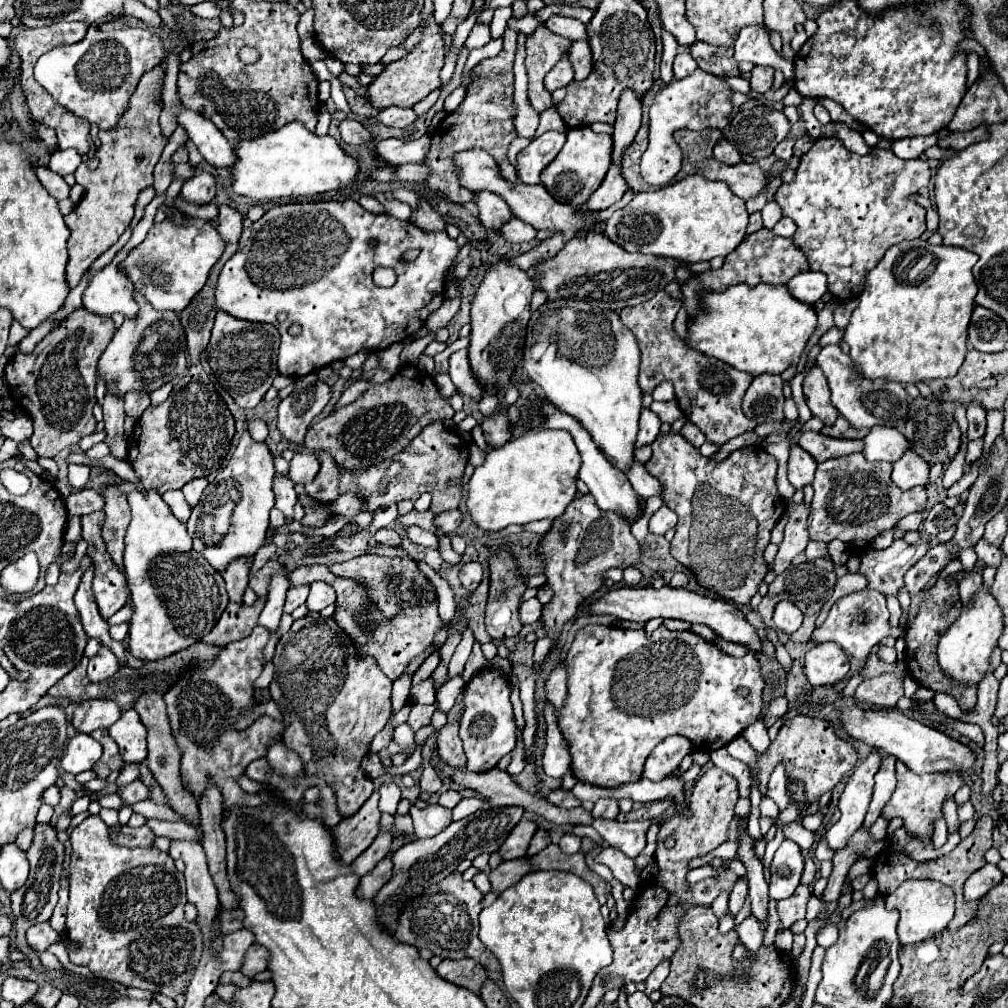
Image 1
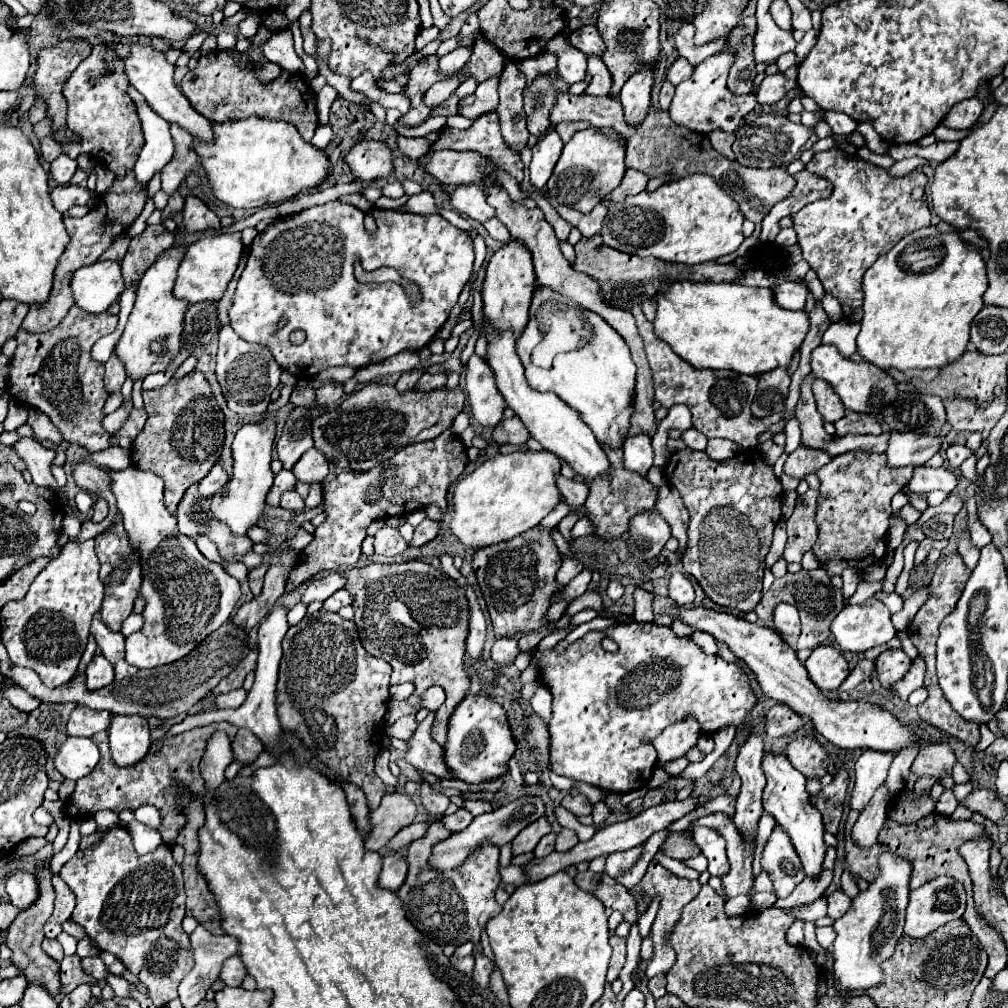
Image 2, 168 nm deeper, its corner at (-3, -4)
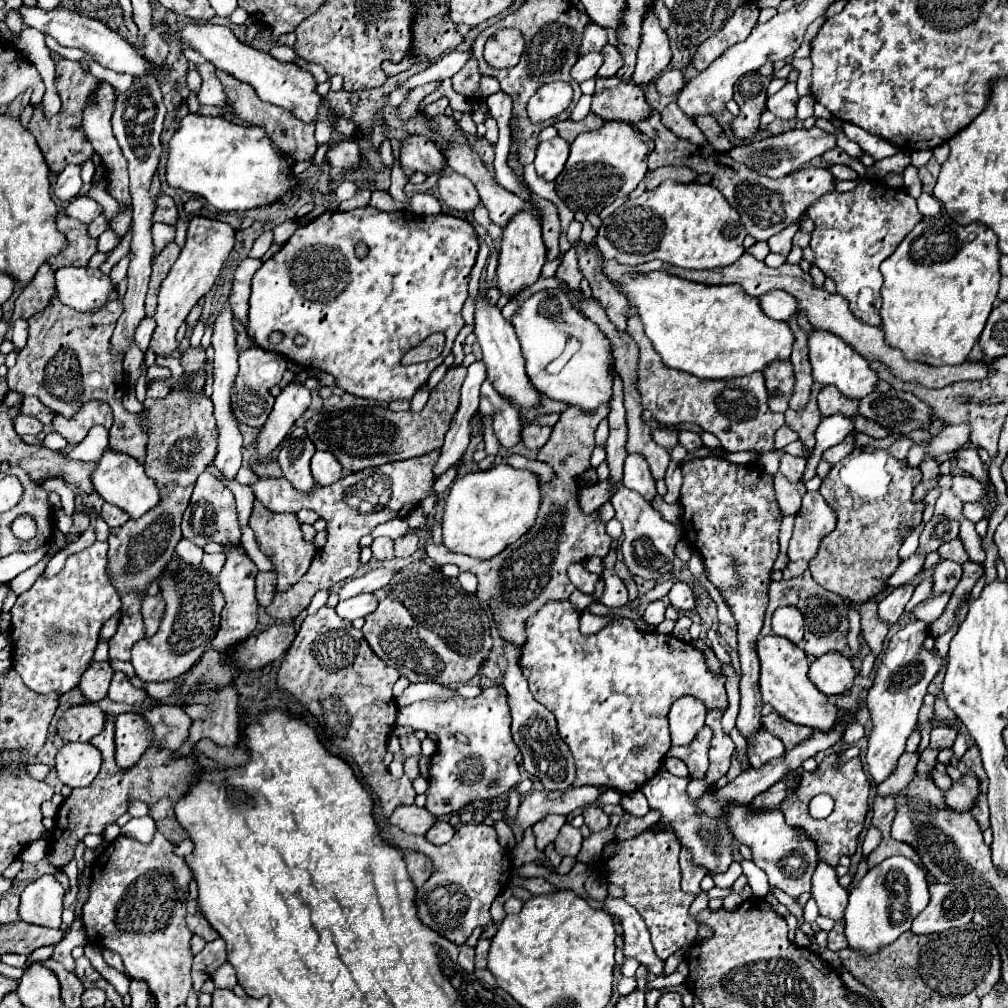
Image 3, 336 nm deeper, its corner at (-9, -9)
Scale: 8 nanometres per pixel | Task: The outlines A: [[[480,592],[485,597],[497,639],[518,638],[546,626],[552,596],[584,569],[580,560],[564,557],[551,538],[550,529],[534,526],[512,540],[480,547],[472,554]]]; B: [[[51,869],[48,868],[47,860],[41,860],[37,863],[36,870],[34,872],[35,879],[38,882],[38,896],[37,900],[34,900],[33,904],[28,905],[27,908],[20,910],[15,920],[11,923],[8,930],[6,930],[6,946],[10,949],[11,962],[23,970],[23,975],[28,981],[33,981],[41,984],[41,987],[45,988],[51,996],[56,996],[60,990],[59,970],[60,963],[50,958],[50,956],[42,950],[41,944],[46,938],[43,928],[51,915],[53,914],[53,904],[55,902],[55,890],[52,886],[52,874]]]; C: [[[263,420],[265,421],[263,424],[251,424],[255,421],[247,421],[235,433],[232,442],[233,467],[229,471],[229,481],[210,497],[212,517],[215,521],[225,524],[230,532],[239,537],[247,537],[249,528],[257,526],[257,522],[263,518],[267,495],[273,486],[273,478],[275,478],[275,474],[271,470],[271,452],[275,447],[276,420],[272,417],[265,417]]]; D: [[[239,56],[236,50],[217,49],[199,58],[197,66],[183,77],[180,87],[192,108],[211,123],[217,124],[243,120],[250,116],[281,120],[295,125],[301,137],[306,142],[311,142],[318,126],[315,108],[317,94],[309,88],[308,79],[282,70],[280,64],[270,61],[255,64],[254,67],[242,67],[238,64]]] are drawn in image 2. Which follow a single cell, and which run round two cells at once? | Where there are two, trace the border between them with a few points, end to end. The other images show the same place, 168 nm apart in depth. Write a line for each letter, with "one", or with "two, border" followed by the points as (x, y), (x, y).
A: two, border (563, 556), (555, 572), (555, 582), (562, 588)
B: one
C: one
D: two, border (254, 67), (255, 75), (262, 82), (268, 82), (282, 70)

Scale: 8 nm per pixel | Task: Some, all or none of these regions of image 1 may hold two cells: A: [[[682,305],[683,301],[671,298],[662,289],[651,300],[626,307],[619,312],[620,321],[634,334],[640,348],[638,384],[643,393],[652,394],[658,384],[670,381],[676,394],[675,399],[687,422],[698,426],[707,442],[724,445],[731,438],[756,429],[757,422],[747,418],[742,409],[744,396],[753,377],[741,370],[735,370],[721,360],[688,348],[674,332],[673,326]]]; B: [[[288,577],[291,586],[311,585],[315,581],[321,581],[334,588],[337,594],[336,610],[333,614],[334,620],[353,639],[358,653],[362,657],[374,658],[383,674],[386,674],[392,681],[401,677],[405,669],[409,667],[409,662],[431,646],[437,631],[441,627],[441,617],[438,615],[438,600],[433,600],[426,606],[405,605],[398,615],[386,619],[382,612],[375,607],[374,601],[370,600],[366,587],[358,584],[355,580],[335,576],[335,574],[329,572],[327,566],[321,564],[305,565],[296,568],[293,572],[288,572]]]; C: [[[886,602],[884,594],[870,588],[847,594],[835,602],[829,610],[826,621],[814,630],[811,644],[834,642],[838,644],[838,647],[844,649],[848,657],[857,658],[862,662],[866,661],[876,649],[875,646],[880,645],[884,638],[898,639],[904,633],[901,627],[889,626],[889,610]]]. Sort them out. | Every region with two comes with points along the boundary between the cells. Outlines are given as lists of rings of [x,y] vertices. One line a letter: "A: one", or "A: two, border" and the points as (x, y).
A: one
B: one
C: one

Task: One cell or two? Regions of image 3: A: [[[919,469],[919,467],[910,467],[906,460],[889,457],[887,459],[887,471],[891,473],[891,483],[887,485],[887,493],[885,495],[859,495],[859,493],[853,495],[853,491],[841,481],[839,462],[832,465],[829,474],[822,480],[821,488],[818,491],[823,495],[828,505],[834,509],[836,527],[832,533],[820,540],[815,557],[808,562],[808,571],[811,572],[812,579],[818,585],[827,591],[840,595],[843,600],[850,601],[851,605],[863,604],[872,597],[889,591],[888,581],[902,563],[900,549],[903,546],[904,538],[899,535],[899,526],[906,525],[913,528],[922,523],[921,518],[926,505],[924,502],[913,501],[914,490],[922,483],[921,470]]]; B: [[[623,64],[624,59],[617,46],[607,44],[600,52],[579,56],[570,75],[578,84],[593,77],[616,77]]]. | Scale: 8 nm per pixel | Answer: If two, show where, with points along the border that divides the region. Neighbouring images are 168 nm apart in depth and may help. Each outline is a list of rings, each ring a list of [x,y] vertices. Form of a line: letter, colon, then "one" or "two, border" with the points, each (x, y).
A: one
B: two, border (600, 52), (602, 63), (596, 72), (596, 76)

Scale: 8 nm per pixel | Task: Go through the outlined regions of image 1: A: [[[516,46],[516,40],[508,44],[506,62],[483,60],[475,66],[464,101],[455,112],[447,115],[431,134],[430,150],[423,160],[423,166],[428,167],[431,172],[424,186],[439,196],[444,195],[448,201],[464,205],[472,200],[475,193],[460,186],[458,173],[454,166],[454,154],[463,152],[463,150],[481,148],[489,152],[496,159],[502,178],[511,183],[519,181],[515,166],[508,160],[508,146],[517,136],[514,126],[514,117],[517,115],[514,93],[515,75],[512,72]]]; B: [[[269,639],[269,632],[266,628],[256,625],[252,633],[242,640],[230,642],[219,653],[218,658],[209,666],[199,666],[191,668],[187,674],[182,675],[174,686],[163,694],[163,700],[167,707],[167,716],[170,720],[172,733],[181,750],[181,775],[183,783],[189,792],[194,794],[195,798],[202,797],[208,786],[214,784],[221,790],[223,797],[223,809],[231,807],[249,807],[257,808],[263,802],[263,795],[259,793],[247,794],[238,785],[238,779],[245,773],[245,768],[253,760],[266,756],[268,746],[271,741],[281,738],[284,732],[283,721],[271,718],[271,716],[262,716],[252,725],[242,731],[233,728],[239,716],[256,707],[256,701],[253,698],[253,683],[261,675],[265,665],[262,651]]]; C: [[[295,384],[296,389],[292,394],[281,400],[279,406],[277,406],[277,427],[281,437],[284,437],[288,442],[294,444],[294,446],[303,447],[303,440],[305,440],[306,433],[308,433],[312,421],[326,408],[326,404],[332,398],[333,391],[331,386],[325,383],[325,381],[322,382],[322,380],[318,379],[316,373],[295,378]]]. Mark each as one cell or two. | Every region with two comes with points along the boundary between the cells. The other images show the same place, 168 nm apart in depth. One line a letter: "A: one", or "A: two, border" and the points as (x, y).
A: one
B: one
C: one

